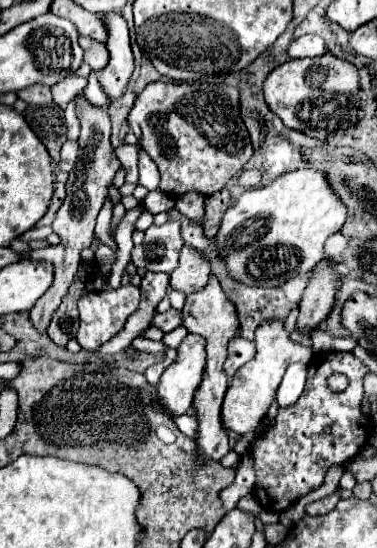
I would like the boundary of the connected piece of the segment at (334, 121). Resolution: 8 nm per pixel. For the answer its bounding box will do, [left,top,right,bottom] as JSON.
[264,54,360,140]

